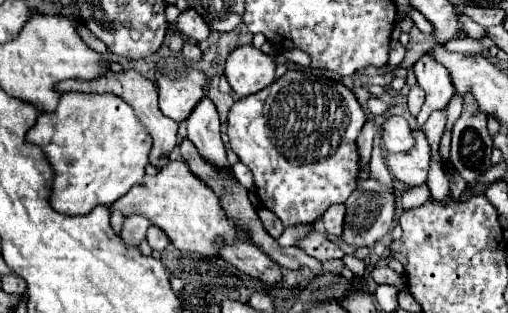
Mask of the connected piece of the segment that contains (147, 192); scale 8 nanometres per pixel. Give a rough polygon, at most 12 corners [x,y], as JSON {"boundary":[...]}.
{"boundary":[[184,161],[112,207],[142,213],[178,251],[218,257],[238,239],[216,193]]}

